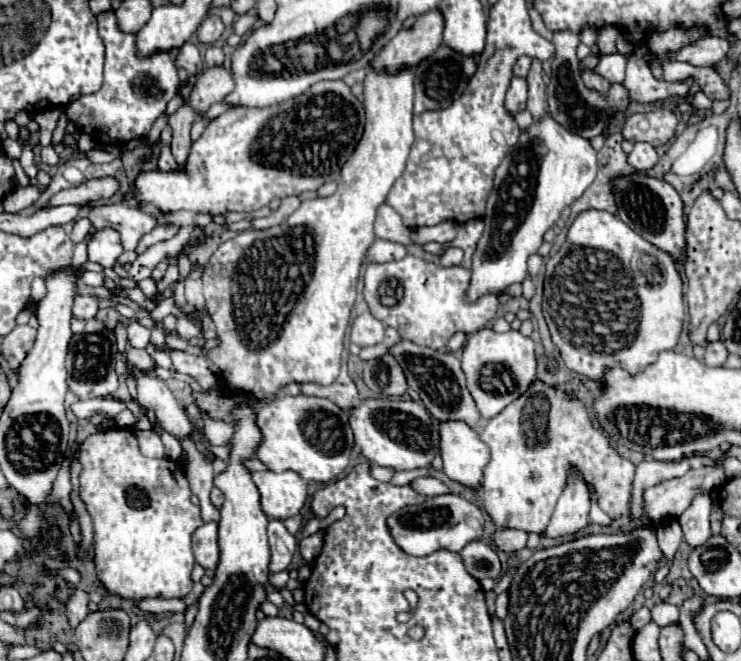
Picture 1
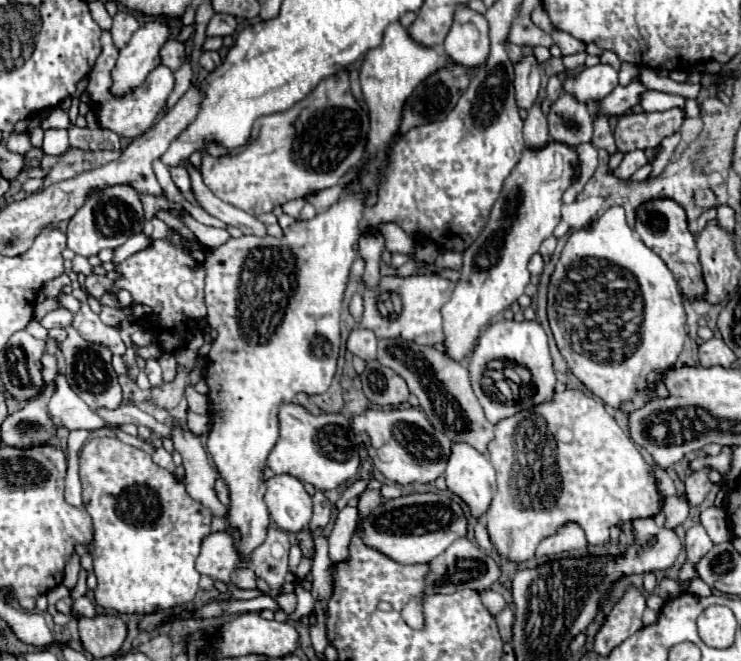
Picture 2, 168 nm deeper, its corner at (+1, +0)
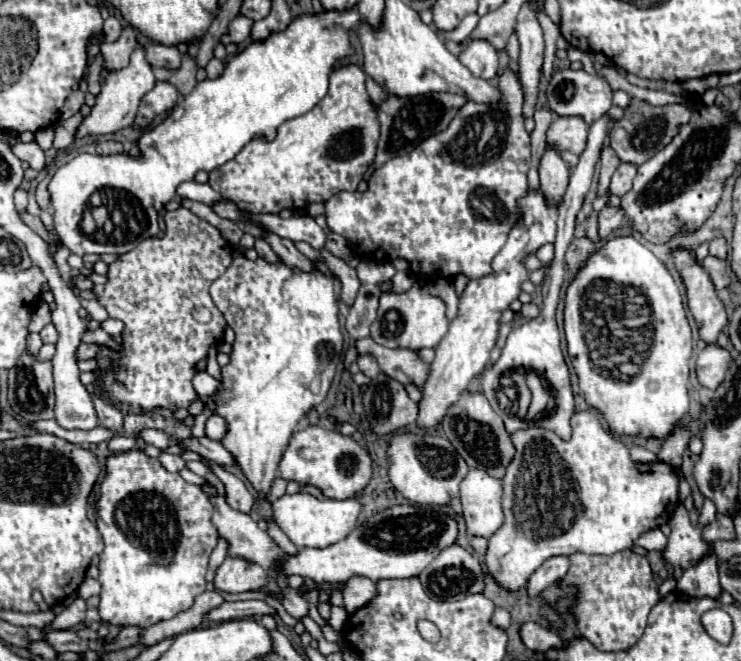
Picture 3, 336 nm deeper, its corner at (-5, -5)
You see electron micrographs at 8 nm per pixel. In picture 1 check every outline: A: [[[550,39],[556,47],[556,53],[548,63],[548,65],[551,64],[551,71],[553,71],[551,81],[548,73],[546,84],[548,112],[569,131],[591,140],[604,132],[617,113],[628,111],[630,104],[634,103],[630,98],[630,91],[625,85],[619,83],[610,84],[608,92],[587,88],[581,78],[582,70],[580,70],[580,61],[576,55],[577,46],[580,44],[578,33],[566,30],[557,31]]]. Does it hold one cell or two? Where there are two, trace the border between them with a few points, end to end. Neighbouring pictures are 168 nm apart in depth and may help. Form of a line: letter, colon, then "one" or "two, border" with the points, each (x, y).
A: one

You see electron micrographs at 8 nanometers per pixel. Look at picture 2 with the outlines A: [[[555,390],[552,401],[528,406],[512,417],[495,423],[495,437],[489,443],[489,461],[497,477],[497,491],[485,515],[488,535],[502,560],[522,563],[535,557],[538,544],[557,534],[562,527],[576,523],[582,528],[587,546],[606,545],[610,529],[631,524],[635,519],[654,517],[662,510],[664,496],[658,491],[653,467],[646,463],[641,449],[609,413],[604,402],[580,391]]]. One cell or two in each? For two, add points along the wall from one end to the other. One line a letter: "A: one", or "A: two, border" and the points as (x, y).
A: one

